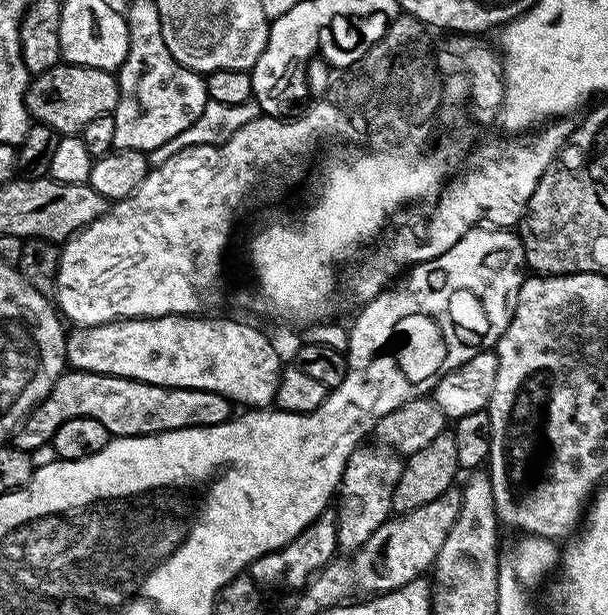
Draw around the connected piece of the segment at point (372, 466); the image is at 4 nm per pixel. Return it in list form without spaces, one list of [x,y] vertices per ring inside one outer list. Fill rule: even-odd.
[[[361,445],[349,457],[337,492],[337,537],[344,552],[354,553],[392,514],[392,499],[402,477],[404,460],[384,445]]]

